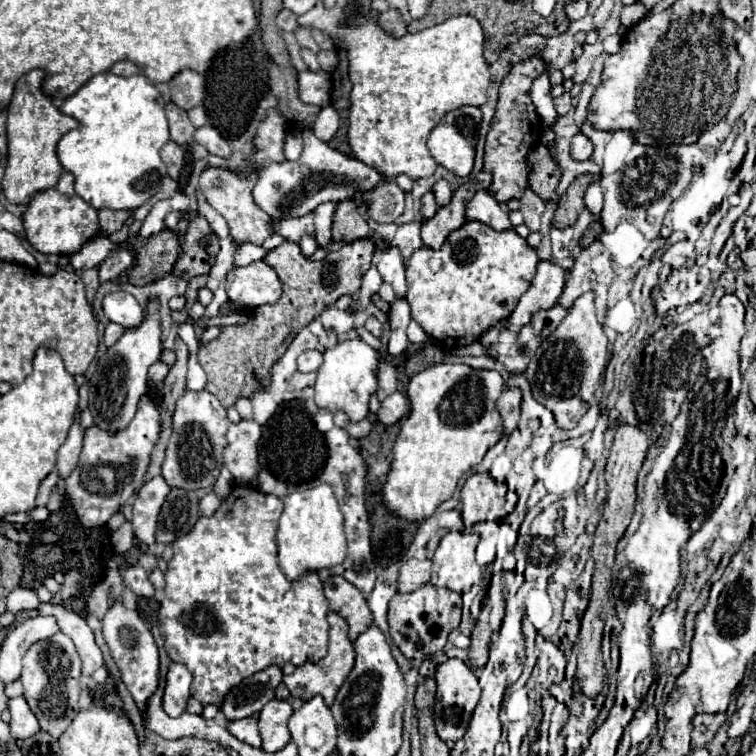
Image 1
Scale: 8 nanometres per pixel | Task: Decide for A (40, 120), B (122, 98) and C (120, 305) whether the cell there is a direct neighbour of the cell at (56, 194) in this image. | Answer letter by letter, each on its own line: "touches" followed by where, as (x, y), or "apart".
A: touches (44, 189)
B: touches (78, 194)
C: apart

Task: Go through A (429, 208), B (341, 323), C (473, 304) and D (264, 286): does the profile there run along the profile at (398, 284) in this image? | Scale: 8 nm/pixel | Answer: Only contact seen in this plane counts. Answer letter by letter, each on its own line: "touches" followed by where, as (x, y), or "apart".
A: apart
B: apart
C: touches (405, 280)
D: apart

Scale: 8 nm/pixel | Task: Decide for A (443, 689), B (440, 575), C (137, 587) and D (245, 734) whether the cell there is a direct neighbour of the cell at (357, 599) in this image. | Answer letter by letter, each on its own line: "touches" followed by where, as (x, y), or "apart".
A: apart
B: apart
C: apart
D: apart

